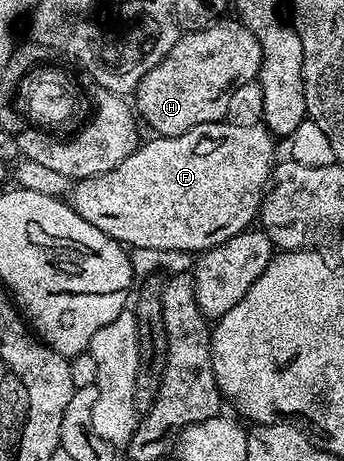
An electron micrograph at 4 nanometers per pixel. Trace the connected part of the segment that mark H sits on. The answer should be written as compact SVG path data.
M225 17L223 20L218 20L213 26L207 26L205 30L190 30L181 33L180 39L174 44L174 48L170 48L170 52L165 56L160 63L154 68L150 68L150 72L146 72L146 76L142 76L142 80L137 84L134 91L134 110L137 115L142 119L143 125L149 126L152 129L151 133L153 135L159 136L161 138L177 138L182 136L186 132L190 132L194 128L198 128L202 124L210 124L211 122L222 122L227 119L227 104L230 101L230 96L233 95L234 90L241 88L247 82L257 81L258 75L260 73L260 61L263 60L262 48L260 47L260 41L252 35L250 28L246 28L243 22L237 20L235 17L228 18Z

